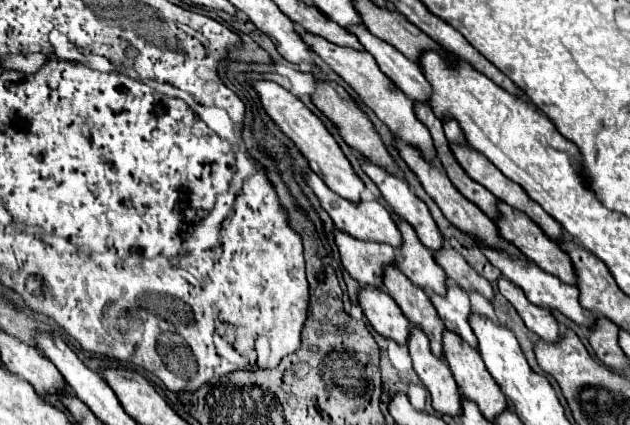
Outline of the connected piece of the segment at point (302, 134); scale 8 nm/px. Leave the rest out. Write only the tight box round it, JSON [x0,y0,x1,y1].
[252,81,364,203]

